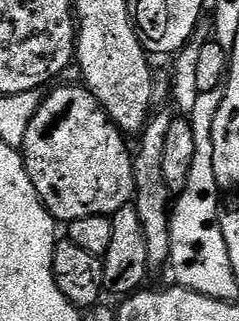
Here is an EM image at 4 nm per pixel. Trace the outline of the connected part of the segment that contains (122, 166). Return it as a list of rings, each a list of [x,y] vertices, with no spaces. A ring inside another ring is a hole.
[[[58,85],[49,91],[51,94],[43,97],[36,116],[32,116],[32,124],[28,124],[24,144],[20,147],[28,176],[40,200],[46,205],[46,211],[59,223],[68,224],[72,220],[80,220],[80,216],[112,216],[120,208],[131,205],[134,196],[131,147],[126,147],[127,139],[122,131],[110,121],[102,105],[90,95],[85,85]]]

